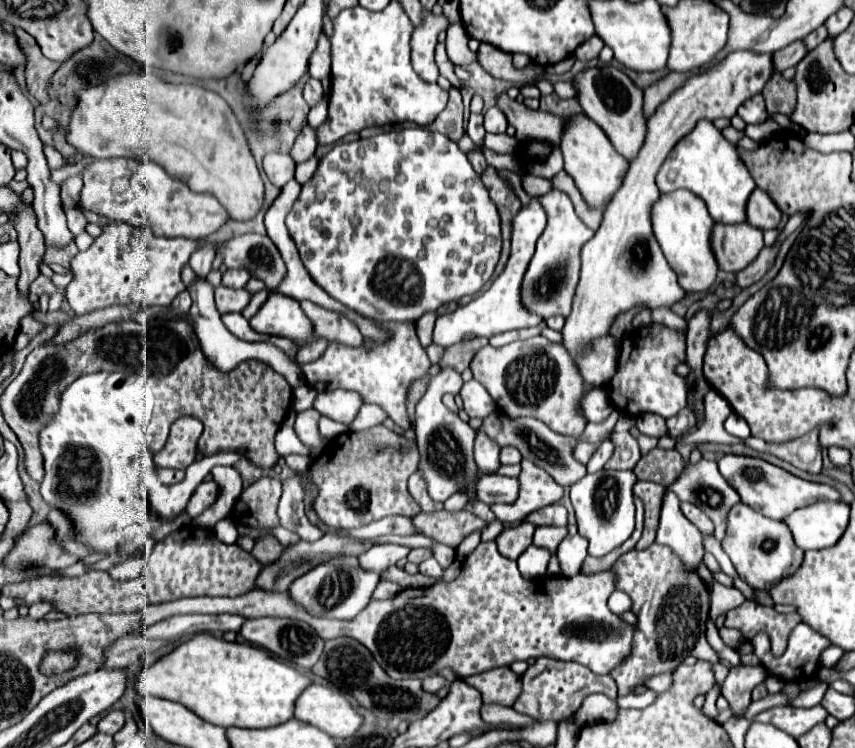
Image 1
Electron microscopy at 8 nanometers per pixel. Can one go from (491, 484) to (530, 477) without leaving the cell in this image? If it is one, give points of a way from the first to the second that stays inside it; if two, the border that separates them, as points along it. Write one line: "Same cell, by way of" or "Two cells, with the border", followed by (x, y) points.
Two cells, with the border (490, 505), (496, 503), (512, 504), (517, 499), (520, 488), (520, 484), (517, 480), (517, 477)

